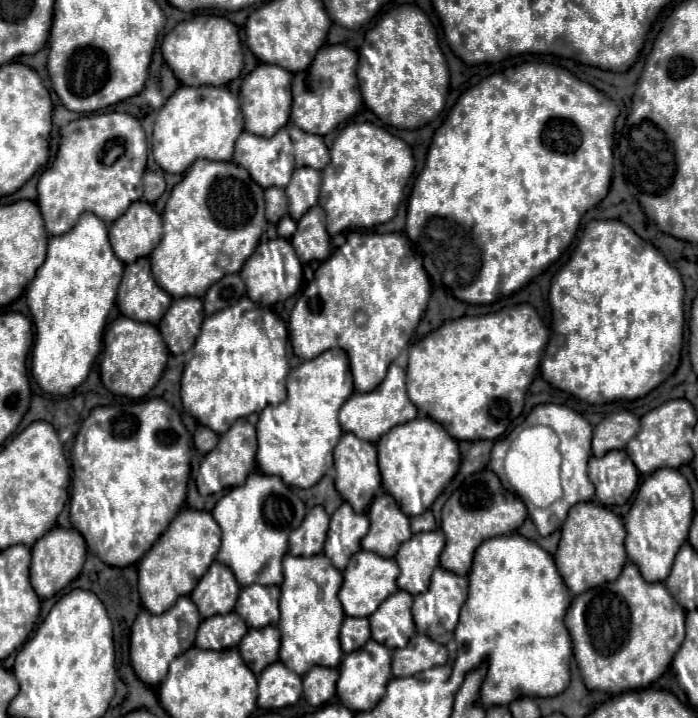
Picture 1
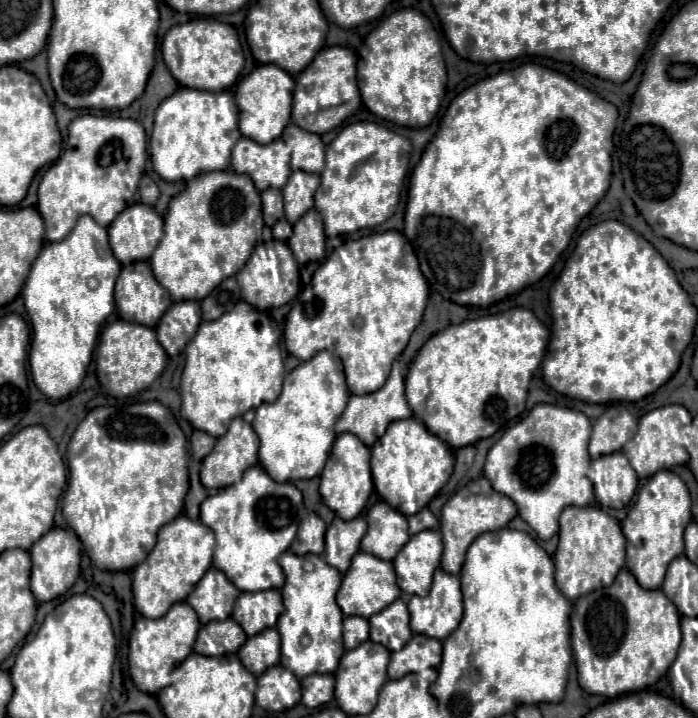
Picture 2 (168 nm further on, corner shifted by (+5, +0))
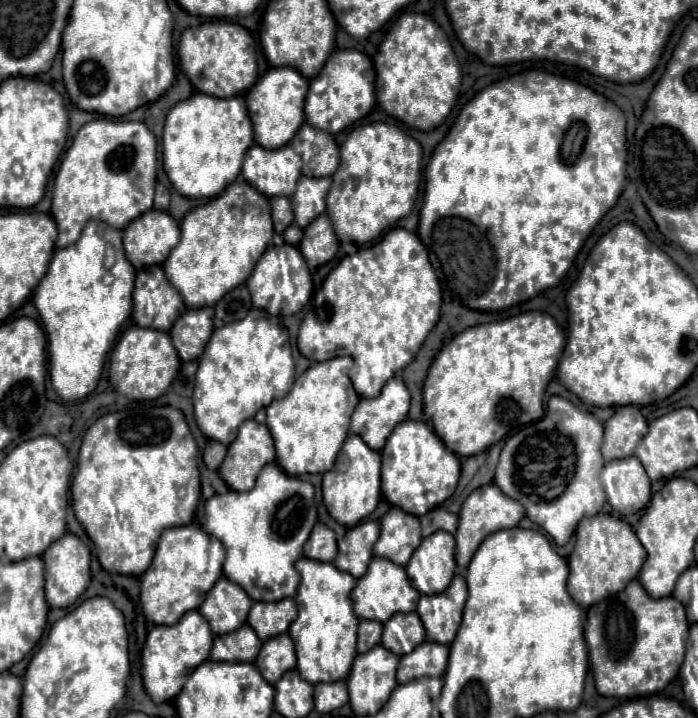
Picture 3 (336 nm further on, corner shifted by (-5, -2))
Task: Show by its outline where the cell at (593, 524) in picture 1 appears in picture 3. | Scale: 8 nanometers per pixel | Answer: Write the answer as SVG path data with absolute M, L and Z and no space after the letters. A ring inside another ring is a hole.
M596 514L594 518L582 518L576 530L576 546L568 558L570 576L568 592L582 608L602 602L606 596L620 592L630 580L634 580L646 560L646 550L636 538L630 524L610 514Z

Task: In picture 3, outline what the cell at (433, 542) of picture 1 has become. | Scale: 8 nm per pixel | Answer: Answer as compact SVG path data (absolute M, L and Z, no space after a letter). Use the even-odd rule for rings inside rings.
M434 532L424 538L406 566L414 588L422 594L444 592L456 572L454 552L456 544L450 532Z

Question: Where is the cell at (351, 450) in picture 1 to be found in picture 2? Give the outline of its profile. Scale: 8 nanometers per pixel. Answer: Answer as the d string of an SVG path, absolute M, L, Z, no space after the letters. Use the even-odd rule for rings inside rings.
M340 434L334 442L330 460L326 462L322 476L320 476L320 494L328 508L336 512L336 516L344 520L352 520L360 516L366 506L368 496L372 494L372 474L370 474L370 450L354 436L354 434Z

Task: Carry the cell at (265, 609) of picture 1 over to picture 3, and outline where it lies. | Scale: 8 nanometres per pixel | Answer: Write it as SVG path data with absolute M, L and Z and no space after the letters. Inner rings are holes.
M284 598L278 602L254 602L248 614L248 624L254 628L260 640L288 632L294 616L298 614L294 598Z

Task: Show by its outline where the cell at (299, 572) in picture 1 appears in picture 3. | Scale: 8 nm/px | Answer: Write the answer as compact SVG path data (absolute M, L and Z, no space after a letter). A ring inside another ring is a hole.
M300 558L296 562L296 570L302 576L296 594L298 618L290 624L288 630L288 634L296 642L296 670L310 684L346 680L350 664L356 656L358 616L354 616L350 604L350 592L356 580L348 572L340 572L330 562L316 562L310 558Z

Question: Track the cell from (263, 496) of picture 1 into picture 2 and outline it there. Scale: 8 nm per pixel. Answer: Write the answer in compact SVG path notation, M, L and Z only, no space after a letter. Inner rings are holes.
M262 466L248 468L236 486L208 496L200 506L200 522L216 534L212 566L222 570L240 592L284 586L284 572L278 558L296 536L300 506L302 494L294 484L274 482Z

